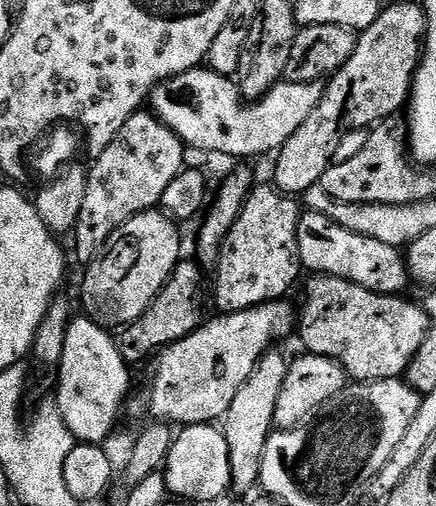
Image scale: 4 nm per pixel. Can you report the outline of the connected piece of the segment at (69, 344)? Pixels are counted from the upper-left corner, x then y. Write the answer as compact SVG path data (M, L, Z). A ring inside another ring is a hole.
M87 317L73 318L66 329L66 349L62 349L58 368L60 384L56 387L54 402L73 440L82 443L107 444L128 395L130 367L116 348L116 339L108 335L111 334L105 328Z

